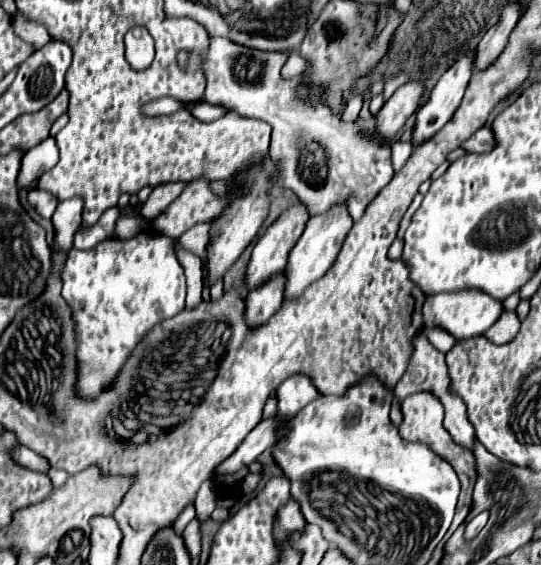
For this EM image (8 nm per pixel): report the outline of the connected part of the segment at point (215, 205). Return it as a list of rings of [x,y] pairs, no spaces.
[[[194,179],[184,189],[184,193],[172,201],[158,219],[152,221],[152,227],[172,239],[180,237],[188,227],[196,223],[206,223],[216,217],[225,208],[226,199],[219,199],[210,193],[206,179]]]

